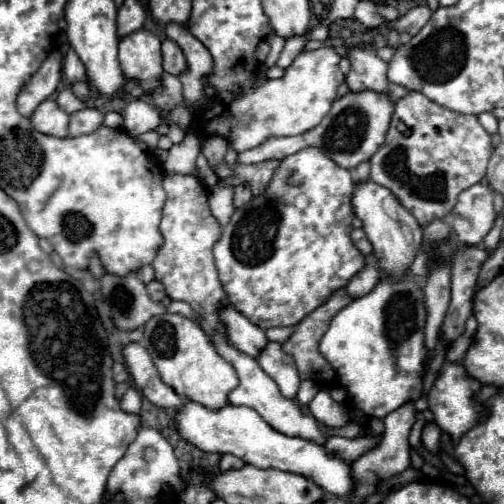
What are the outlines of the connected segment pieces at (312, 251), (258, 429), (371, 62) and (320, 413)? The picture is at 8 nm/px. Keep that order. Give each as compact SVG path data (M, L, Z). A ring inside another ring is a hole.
M307 147L285 157L267 191L253 197L245 207L233 213L213 249L219 281L229 297L229 303L261 329L291 327L325 303L333 291L345 287L349 279L367 265L365 257L349 237L355 217L351 207L353 189L355 183L351 173L337 167L321 149Z
M185 401L177 411L173 411L173 421L175 421L177 433L201 451L221 453L221 455L229 453L259 469L273 467L273 469L305 475L307 479L317 483L323 491L333 493L337 497L349 497L353 491L349 463L337 459L335 455L329 455L321 445L309 443L301 437L287 437L283 433L277 433L261 419L259 413L255 413L249 407L225 405L219 411L209 411L207 407L195 401Z
M371 47L365 49L349 49L351 71L347 73L347 87L353 93L359 91L375 91L389 93L387 81L387 63L377 57Z
M319 391L315 395L315 399L311 401L309 405L311 409L311 415L319 421L319 423L325 423L329 427L343 427L347 423L347 413L345 413L345 405L343 403L337 403L329 397L327 391Z

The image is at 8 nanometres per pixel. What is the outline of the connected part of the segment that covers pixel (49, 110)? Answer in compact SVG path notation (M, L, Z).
M45 99L45 103L41 103L37 107L31 123L43 135L65 137L67 125L69 125L69 115L65 111L61 111L53 99Z

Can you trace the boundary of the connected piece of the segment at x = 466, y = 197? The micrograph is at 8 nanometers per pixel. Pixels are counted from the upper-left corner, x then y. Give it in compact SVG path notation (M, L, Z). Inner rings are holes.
M481 183L465 189L449 215L449 223L461 245L481 245L495 223L493 191Z

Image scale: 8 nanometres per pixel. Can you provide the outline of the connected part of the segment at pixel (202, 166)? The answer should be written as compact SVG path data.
M202 154L198 155L198 158L196 160L196 165L199 171L198 177L199 180L208 188L212 188L218 181L219 178L217 177L216 173L214 170L212 170Z

